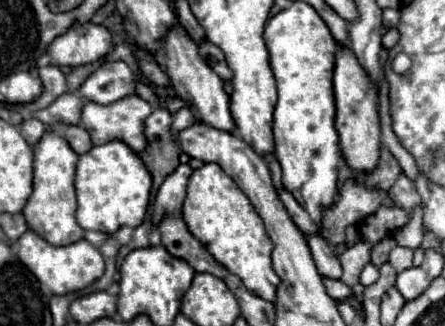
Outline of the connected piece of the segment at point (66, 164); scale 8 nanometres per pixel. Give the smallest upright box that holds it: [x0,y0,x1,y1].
[24,129,84,245]

